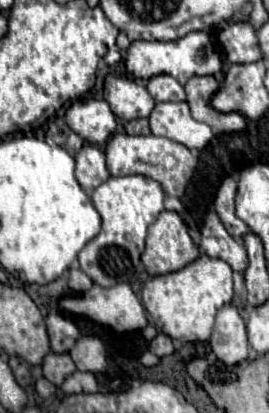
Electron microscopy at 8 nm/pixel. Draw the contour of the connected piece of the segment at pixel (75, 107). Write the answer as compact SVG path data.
M102 99L74 101L66 111L66 123L92 145L106 145L116 129L116 117Z

